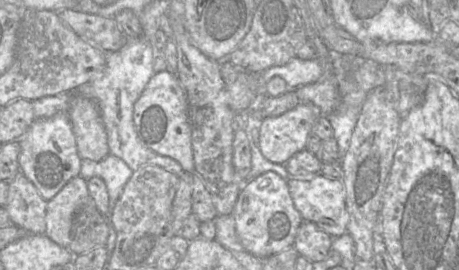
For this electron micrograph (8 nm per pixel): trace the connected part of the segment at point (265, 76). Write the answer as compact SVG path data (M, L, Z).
M294 57L286 64L274 66L261 72L261 82L267 83L275 76L283 78L288 89L294 89L315 83L323 74L323 67L320 61L315 58L302 60Z

